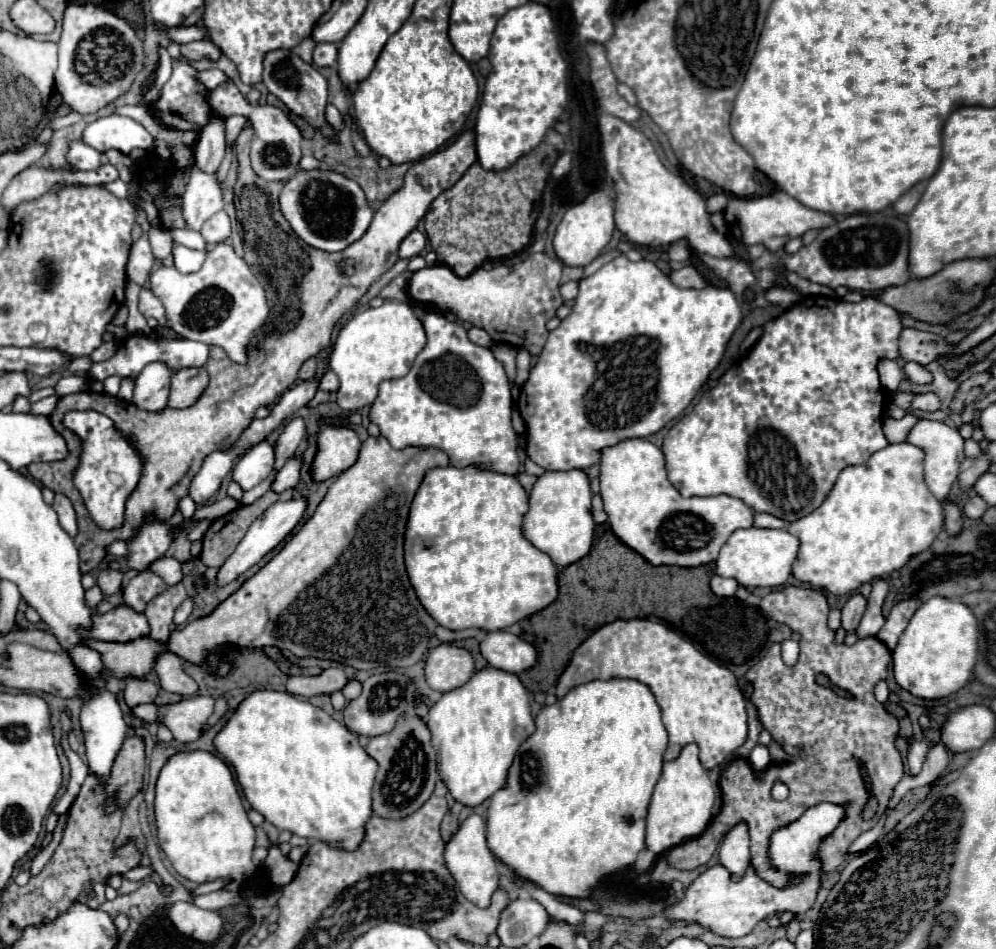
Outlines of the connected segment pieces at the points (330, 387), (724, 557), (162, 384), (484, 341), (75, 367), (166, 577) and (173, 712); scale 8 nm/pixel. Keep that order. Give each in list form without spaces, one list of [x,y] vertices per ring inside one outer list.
[[[329,369],[323,377],[321,377],[321,381],[319,381],[319,389],[323,389],[323,391],[337,391],[337,387],[339,387],[339,379],[337,379],[337,375]]]
[[[737,529],[723,545],[715,561],[715,573],[737,579],[743,587],[779,587],[787,583],[797,553],[799,541],[785,529]]]
[[[163,361],[149,363],[135,379],[133,403],[145,411],[161,411],[167,407],[171,377],[175,375]]]
[[[471,327],[471,329],[469,329],[469,339],[471,339],[473,343],[481,345],[481,347],[491,347],[491,345],[493,345],[491,337],[489,337],[483,329],[479,329],[479,327]]]
[[[79,357],[77,361],[73,361],[73,363],[69,363],[69,371],[71,373],[87,373],[89,369],[91,369],[91,365],[93,365],[93,359],[91,357]]]
[[[161,557],[161,559],[157,559],[151,565],[151,571],[157,573],[167,585],[175,585],[177,581],[183,579],[181,565],[179,565],[179,561],[175,557]]]
[[[189,697],[179,703],[145,703],[131,709],[133,717],[145,723],[167,725],[177,741],[195,741],[213,713],[213,697]]]

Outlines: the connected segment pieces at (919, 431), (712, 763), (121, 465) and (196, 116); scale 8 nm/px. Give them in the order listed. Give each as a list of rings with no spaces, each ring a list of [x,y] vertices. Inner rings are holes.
[[[919,419],[917,425],[909,431],[907,435],[907,443],[915,445],[915,447],[921,447],[927,455],[927,471],[925,471],[925,485],[929,487],[929,491],[939,499],[943,501],[949,491],[951,491],[951,485],[955,483],[957,479],[957,473],[959,473],[959,465],[961,461],[965,459],[963,455],[963,437],[959,435],[957,429],[941,423],[941,421],[931,421],[931,419]]]
[[[629,619],[597,629],[575,649],[557,681],[555,697],[563,699],[573,687],[593,679],[635,679],[651,689],[663,711],[663,723],[669,733],[665,761],[673,761],[683,745],[697,743],[701,749],[701,765],[713,769],[725,763],[747,739],[745,697],[733,673],[699,653],[689,641],[661,621]]]
[[[73,411],[65,415],[65,425],[75,431],[83,441],[81,463],[75,473],[75,485],[85,499],[85,505],[97,525],[103,529],[115,529],[123,521],[123,509],[129,493],[135,489],[139,481],[141,461],[131,445],[121,439],[109,417],[97,411]]]
[[[185,59],[173,61],[171,79],[165,83],[165,87],[161,91],[161,97],[151,105],[153,113],[165,125],[175,127],[175,129],[195,129],[195,131],[201,131],[207,125],[207,121],[211,117],[209,105],[207,105],[207,89],[197,83],[197,77],[195,75],[197,75],[197,71],[191,69],[191,65]]]

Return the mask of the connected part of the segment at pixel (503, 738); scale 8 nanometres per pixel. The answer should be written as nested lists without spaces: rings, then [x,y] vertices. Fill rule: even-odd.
[[[495,667],[475,671],[463,687],[443,693],[425,723],[433,735],[441,779],[449,793],[469,807],[481,805],[503,787],[519,745],[535,731],[527,689],[515,673]]]

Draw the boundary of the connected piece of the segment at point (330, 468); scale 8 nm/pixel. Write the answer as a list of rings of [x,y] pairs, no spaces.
[[[321,421],[317,435],[317,453],[311,465],[311,479],[315,483],[333,479],[349,469],[359,457],[359,435],[341,421]]]

